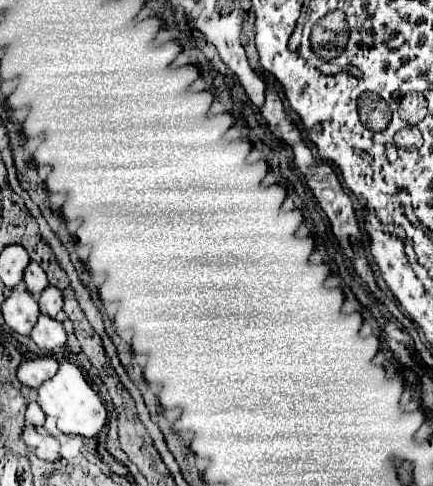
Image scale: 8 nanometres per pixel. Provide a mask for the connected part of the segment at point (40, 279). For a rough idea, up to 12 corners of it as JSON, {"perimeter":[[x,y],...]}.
{"perimeter":[[38,262],[24,272],[26,288],[40,294],[48,286],[46,272]]}

